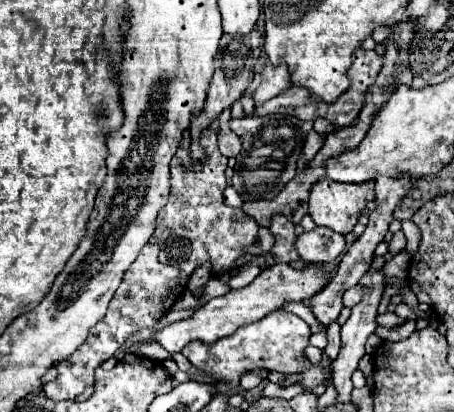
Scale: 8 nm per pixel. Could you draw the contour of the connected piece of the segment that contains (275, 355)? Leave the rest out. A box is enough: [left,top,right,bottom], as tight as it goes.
[182,310,312,386]

